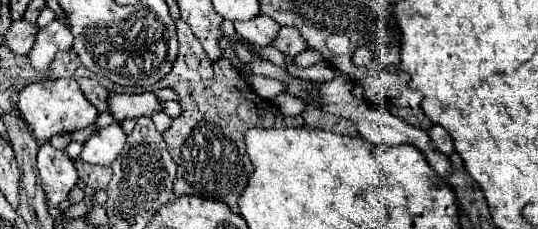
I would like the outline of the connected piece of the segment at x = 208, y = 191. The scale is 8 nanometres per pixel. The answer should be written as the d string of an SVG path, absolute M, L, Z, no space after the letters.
M228 58L214 66L214 78L206 82L182 82L176 92L182 98L184 112L176 118L170 130L164 132L168 152L178 164L178 178L174 186L176 196L194 194L226 202L232 212L238 212L238 198L244 192L248 174L252 174L252 162L244 150L244 132L248 128L286 128L304 126L302 116L284 116L280 108L260 98L250 82L240 76Z

